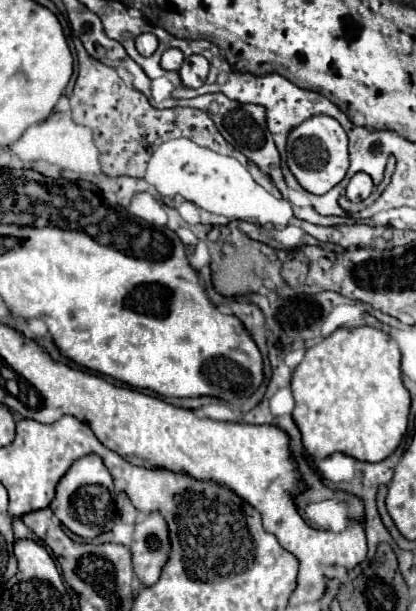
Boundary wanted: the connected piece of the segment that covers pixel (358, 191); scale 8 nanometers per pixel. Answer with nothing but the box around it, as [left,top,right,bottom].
[347,172,373,202]

